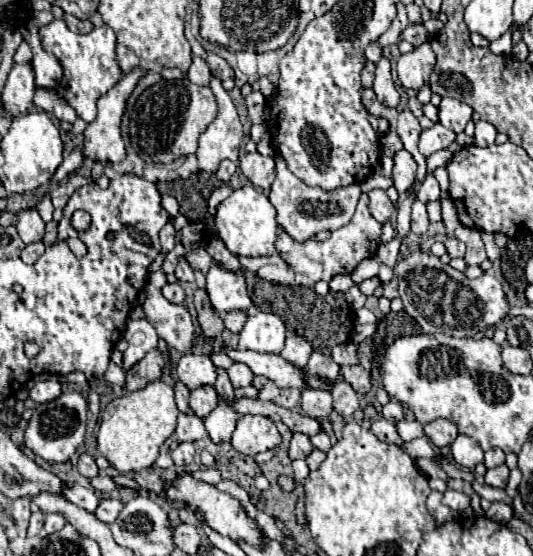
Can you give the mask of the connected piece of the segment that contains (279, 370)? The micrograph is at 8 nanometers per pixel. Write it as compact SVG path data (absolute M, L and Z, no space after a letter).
M216 349L226 351L234 361L246 363L254 375L264 375L272 379L278 387L302 387L302 373L304 369L296 369L290 363L286 363L280 355L268 355L268 353L256 353L256 351L238 351L238 349Z

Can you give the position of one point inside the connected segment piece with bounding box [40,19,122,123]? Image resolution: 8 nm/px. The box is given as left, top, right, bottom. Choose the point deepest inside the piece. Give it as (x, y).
(89, 61)

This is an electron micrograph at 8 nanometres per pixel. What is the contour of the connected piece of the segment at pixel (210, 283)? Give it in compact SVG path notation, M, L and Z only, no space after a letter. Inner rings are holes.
M214 263L206 275L206 291L212 307L216 307L220 313L230 311L248 313L254 307L246 291L244 277L224 271L218 263Z

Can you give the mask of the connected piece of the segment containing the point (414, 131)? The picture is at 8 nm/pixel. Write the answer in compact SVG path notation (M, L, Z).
M410 109L400 111L396 131L398 131L398 135L400 135L402 143L404 143L404 149L410 151L412 157L416 159L416 163L418 163L416 183L422 183L422 179L424 179L426 173L428 173L428 171L426 171L426 159L424 159L424 157L420 155L420 151L418 151L418 137L420 137L422 129L420 129L420 123L418 123L418 119L412 115Z

